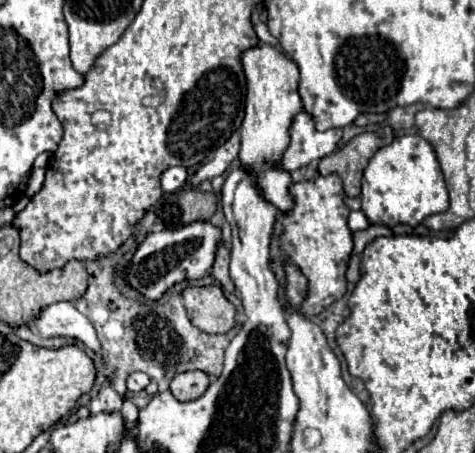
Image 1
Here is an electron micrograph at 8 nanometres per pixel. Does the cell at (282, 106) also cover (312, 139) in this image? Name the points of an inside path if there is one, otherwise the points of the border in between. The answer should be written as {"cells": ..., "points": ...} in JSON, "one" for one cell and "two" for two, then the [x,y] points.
{"cells":"two","points":[[290,173],[282,168],[282,158],[290,145],[289,129],[292,127],[294,118],[303,111]]}

